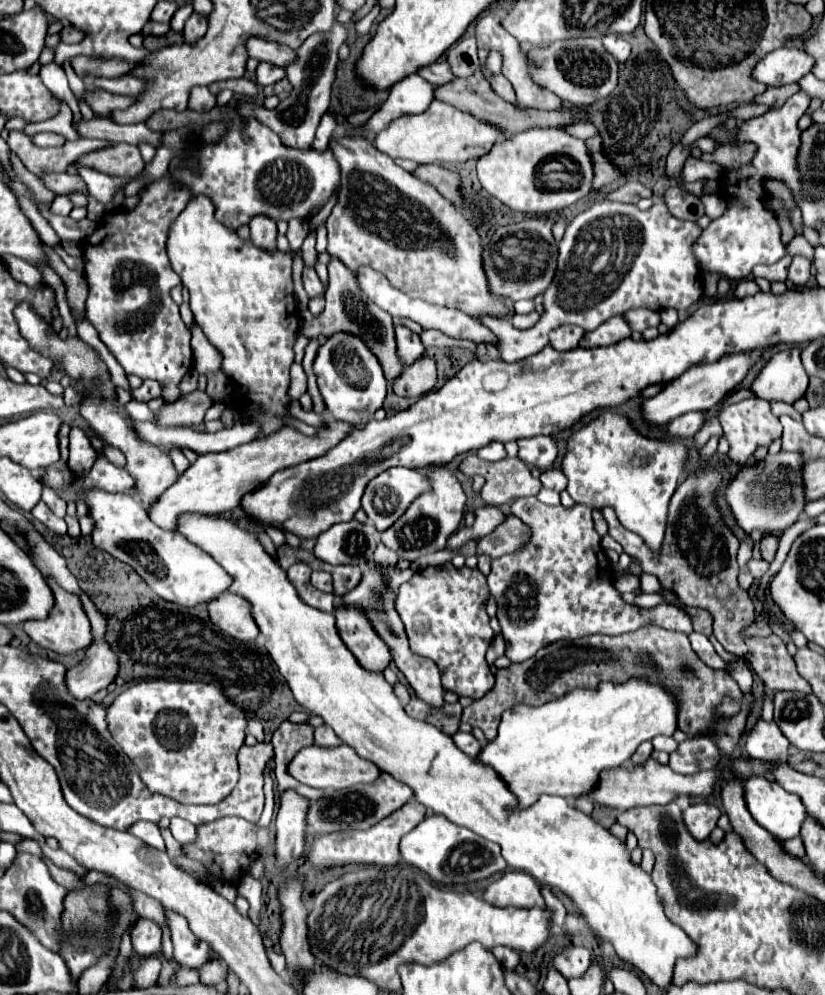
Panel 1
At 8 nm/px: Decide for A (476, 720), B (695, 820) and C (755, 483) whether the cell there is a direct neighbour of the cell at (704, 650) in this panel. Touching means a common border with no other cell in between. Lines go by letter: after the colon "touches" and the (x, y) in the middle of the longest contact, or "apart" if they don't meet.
A: touches (699, 657)
B: apart
C: apart

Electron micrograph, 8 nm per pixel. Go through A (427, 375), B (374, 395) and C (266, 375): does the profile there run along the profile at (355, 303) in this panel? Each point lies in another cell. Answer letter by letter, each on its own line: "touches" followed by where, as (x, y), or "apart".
A: touches (399, 374)
B: touches (368, 349)
C: touches (299, 321)

